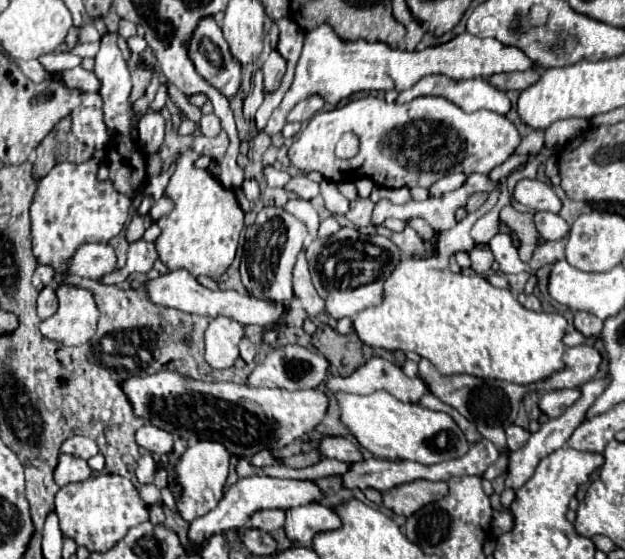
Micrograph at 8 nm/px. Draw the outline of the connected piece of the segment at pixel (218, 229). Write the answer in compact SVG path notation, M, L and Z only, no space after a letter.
M185 151L177 159L165 197L169 197L175 207L169 215L157 221L161 227L161 235L155 241L159 259L165 267L187 267L187 271L195 277L205 275L219 279L233 263L241 231L245 229L245 212L237 203L235 191L223 187L209 171L193 169L191 151Z

